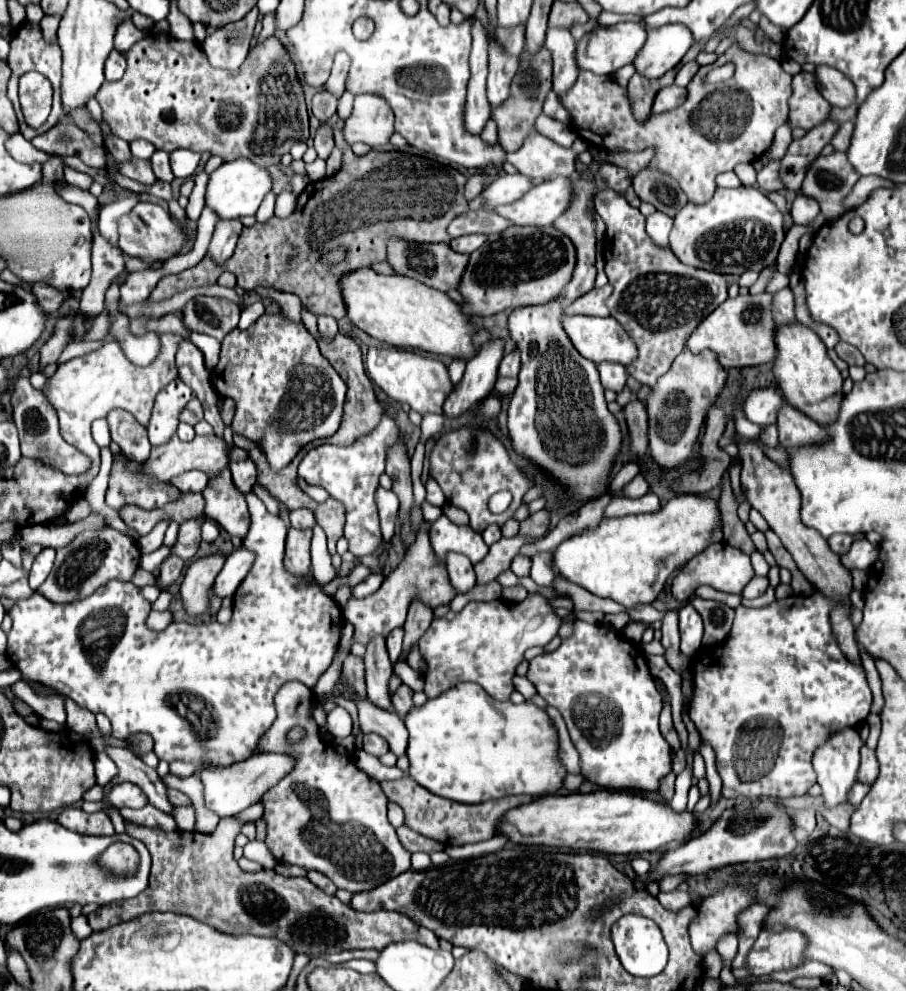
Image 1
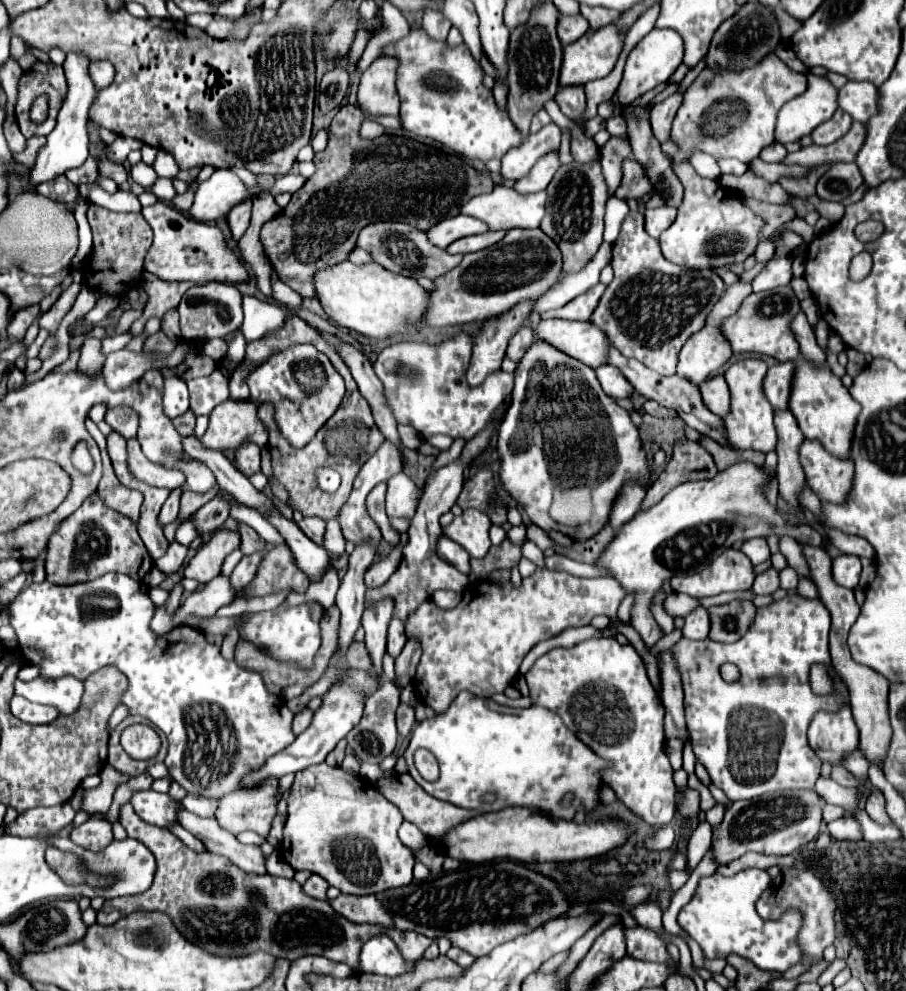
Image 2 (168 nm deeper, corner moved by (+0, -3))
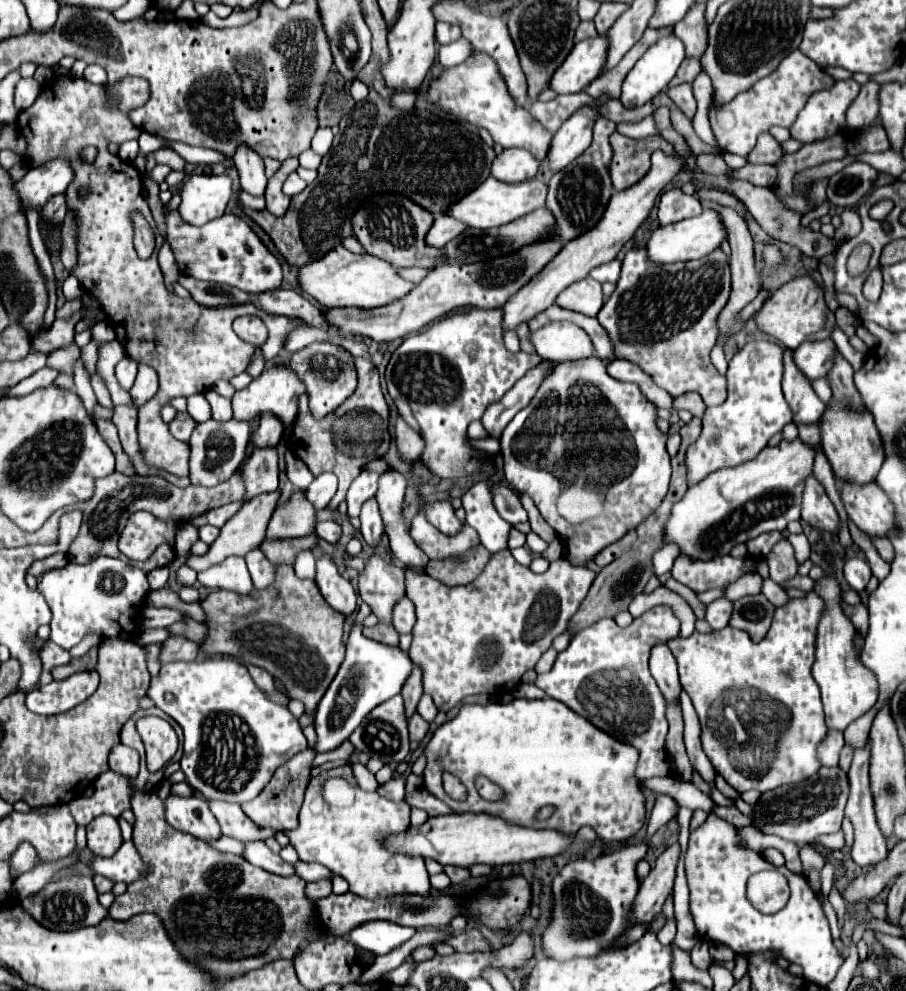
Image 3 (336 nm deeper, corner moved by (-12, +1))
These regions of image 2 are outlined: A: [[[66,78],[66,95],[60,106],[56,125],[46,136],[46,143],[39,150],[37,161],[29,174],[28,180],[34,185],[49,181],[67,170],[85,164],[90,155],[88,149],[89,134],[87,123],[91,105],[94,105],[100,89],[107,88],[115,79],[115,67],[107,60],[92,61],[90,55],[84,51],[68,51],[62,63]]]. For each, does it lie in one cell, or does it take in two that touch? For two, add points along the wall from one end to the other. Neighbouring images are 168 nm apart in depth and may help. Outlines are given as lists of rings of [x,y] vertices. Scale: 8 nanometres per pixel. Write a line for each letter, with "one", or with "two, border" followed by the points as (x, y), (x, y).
A: two, border (92, 61), (89, 65), (89, 72), (94, 84), (99, 89)

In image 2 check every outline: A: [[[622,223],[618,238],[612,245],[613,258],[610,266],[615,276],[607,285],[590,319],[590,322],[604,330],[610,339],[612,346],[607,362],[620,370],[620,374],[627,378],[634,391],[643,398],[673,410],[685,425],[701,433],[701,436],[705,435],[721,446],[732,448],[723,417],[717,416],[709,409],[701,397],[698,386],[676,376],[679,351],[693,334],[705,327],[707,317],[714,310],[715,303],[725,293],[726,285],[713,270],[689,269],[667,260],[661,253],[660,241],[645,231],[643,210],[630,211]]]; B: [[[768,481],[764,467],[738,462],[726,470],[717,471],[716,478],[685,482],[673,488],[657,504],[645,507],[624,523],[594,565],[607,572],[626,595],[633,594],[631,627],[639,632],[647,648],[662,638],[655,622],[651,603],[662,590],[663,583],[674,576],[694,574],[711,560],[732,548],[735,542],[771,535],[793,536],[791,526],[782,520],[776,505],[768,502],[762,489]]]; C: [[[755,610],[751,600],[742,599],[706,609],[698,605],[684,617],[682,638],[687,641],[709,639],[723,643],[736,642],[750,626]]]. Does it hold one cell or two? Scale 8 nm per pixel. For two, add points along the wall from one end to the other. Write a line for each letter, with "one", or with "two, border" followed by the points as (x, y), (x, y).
A: two, border (612, 346), (624, 356), (638, 359), (660, 375), (675, 375)
B: one
C: two, border (706, 609), (709, 621), (708, 638)

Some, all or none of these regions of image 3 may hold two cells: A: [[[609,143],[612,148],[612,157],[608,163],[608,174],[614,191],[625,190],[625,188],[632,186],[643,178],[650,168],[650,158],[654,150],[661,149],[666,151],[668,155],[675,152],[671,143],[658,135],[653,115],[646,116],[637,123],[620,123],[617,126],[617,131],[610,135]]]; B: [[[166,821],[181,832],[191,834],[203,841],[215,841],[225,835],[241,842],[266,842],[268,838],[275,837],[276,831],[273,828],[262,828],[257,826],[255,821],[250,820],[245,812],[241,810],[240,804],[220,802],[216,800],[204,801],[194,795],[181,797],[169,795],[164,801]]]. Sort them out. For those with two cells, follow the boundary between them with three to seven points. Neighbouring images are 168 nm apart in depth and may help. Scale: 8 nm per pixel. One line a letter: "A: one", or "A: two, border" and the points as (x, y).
A: two, border (617, 131), (634, 138), (650, 134), (657, 135)
B: two, border (208, 801), (208, 807), (217, 820), (222, 834)

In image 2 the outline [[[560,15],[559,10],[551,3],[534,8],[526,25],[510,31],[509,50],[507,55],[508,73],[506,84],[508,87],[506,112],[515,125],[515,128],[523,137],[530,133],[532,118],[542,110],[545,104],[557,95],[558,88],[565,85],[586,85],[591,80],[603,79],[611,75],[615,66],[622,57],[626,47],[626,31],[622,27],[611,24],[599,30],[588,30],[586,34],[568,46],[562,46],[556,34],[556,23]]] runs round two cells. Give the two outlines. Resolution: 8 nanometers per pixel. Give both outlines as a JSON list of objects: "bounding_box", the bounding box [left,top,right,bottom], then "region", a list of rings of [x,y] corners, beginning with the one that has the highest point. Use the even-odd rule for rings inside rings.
[{"bounding_box":[506,3,563,137],"region":[[[551,3],[534,8],[526,25],[510,31],[509,50],[507,55],[508,87],[506,112],[523,137],[530,133],[532,118],[542,110],[545,104],[557,95],[560,87],[560,72],[563,62],[561,41],[556,34],[556,23],[559,10]]]},{"bounding_box":[560,24,626,86],"region":[[[611,24],[599,30],[588,30],[586,34],[568,46],[564,46],[563,62],[560,72],[560,86],[586,85],[591,80],[603,79],[611,75],[622,57],[626,47],[626,31],[622,27]]]}]

